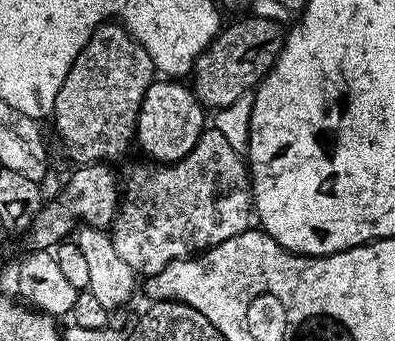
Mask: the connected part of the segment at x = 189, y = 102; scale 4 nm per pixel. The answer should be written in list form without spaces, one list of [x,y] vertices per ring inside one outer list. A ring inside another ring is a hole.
[[[156,78],[142,98],[136,119],[135,143],[156,164],[173,164],[194,150],[198,138],[204,133],[206,109],[192,93],[187,83],[176,78]]]

